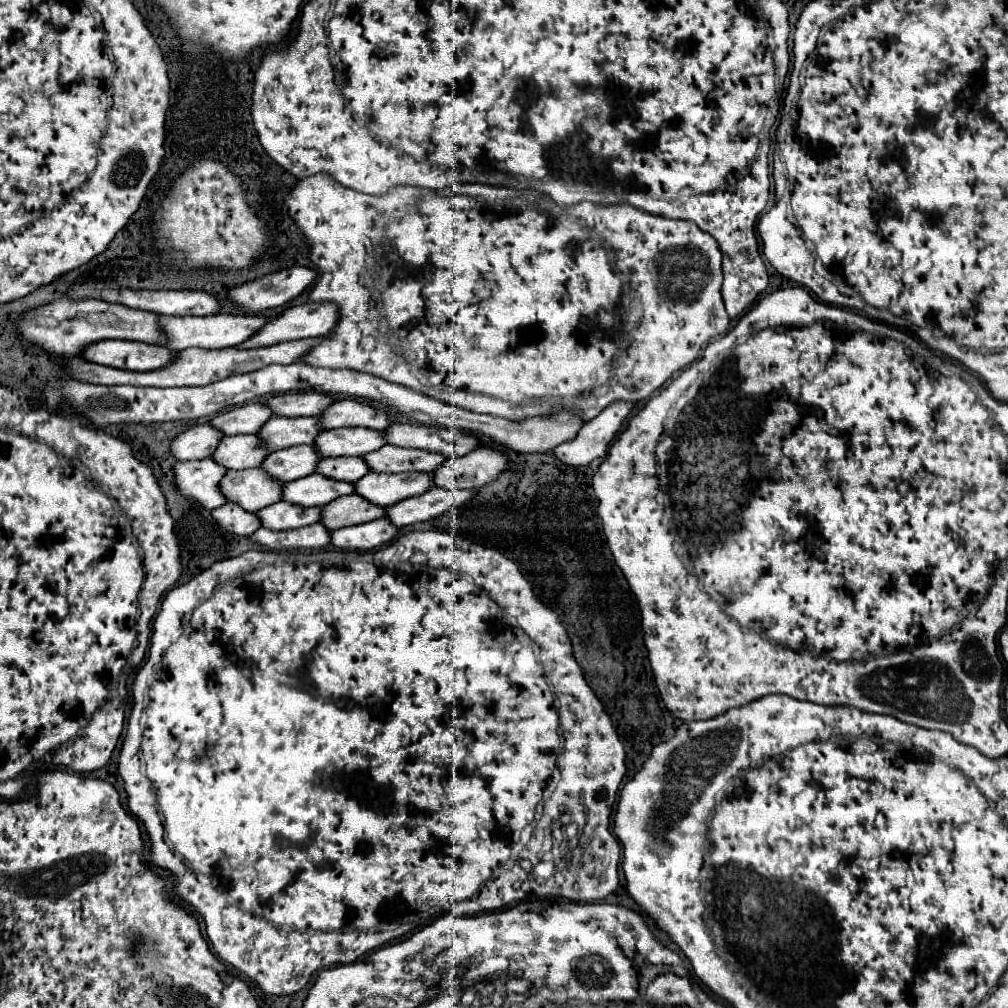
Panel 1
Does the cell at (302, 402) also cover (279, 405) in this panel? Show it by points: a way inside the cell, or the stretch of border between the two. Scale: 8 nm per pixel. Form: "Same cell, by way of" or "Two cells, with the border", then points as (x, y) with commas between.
Same cell, by way of (290, 407)

